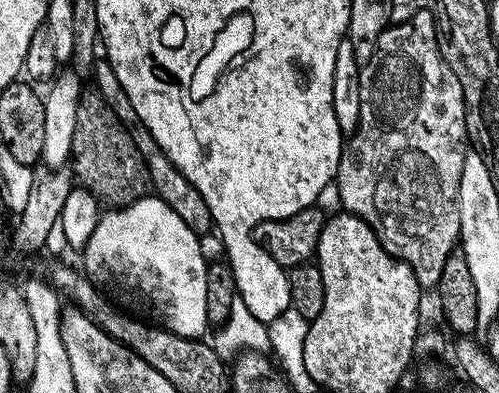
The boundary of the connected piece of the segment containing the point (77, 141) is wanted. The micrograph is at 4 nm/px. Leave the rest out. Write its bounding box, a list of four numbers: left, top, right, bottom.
[71,91,148,206]

